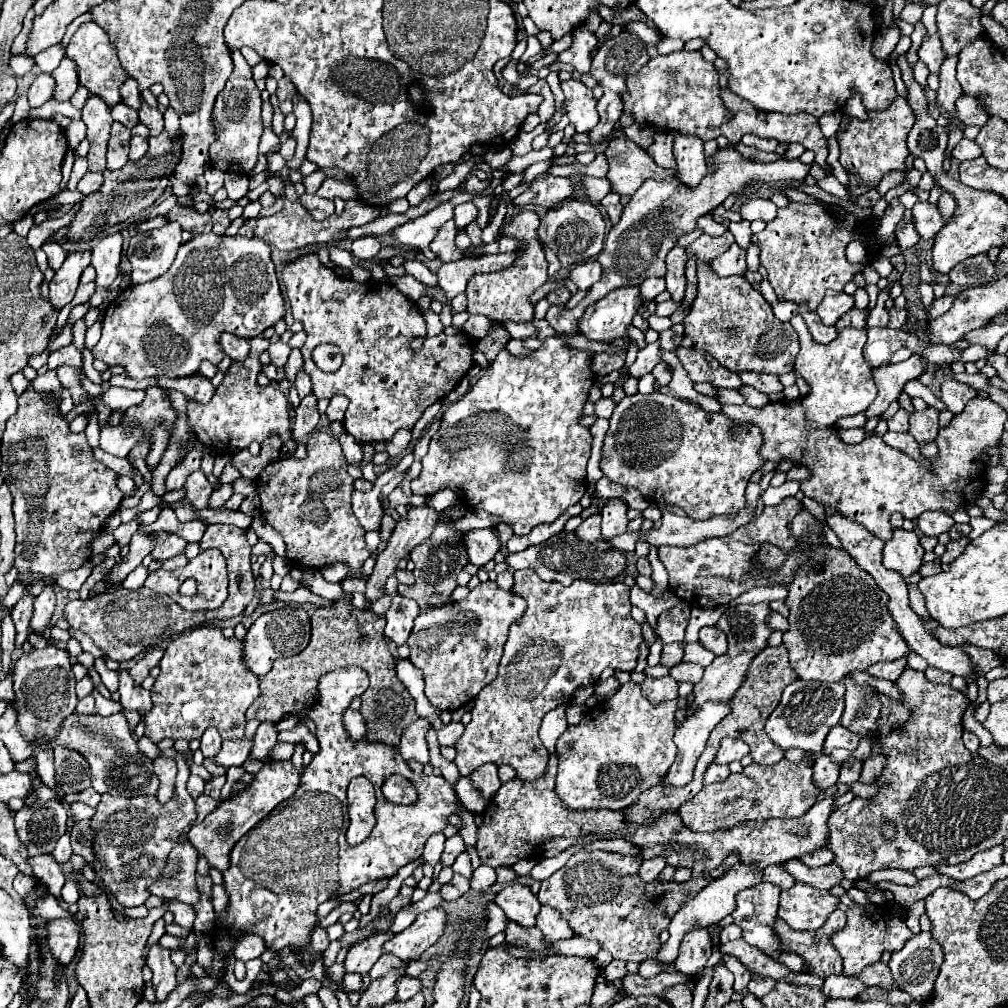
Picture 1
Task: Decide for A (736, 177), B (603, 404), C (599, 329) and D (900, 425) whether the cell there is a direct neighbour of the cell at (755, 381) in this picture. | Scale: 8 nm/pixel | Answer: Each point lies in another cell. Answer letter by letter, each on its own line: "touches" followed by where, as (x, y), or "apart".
A: apart
B: apart
C: apart
D: apart

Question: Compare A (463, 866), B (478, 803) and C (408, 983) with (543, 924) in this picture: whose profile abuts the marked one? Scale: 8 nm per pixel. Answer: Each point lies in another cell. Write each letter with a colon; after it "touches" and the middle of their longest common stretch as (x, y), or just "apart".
A: apart
B: apart
C: apart

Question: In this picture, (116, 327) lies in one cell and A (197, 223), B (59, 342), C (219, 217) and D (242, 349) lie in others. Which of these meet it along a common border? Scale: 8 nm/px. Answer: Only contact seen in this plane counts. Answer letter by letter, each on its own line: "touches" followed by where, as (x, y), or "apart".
A: touches (203, 232)
B: apart
C: touches (218, 233)
D: touches (231, 333)

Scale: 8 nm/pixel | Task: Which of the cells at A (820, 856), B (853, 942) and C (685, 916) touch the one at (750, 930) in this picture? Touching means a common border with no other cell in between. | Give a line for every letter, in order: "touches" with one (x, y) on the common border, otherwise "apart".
A: apart
B: apart
C: touches (741, 890)

